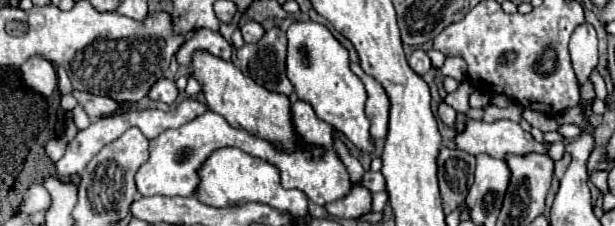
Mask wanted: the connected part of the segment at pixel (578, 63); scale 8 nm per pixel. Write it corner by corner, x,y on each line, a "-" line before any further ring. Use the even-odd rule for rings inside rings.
584,22
576,26
570,38
570,56
572,56
574,70
580,80
582,102
592,102
596,94
594,94
594,88
588,76
598,66
598,38
596,38
596,30
592,24

